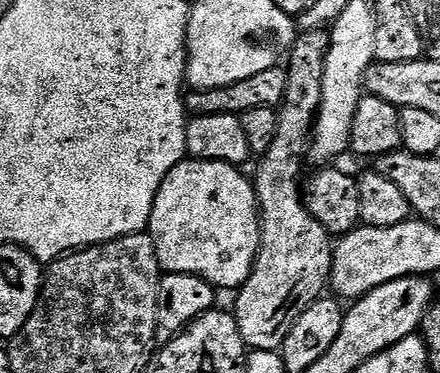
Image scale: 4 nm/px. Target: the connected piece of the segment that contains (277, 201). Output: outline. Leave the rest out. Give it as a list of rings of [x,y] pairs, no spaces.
[[[326,28],[309,29],[298,34],[295,44],[289,49],[291,58],[285,61],[287,70],[287,83],[285,87],[285,99],[282,105],[279,106],[277,112],[279,122],[277,123],[277,139],[273,139],[273,147],[269,147],[269,151],[262,154],[259,166],[253,172],[253,184],[255,187],[255,197],[259,201],[259,220],[261,228],[259,230],[259,254],[255,260],[253,271],[249,275],[249,279],[244,285],[240,285],[237,290],[239,298],[235,301],[233,312],[235,321],[239,324],[239,330],[243,336],[243,341],[247,344],[248,350],[251,351],[269,351],[274,353],[282,350],[285,339],[289,335],[289,331],[293,327],[293,323],[297,323],[297,319],[301,319],[301,315],[305,315],[305,311],[320,297],[324,296],[325,290],[328,288],[331,279],[331,258],[333,256],[333,238],[330,233],[325,231],[325,227],[321,227],[321,223],[317,219],[313,219],[313,215],[307,209],[307,204],[303,202],[303,189],[301,181],[299,185],[298,177],[303,173],[303,160],[308,160],[311,151],[311,134],[315,132],[315,117],[319,114],[321,107],[321,95],[323,94],[323,76],[325,75],[325,59],[329,51],[329,43],[331,42],[330,32]]]

